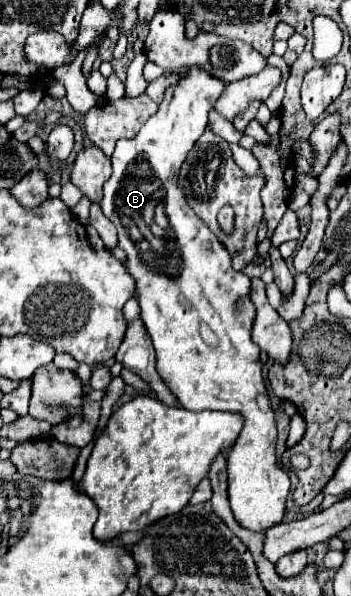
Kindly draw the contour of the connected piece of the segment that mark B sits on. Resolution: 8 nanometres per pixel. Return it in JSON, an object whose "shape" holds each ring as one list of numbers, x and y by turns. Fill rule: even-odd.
{"shape":[[198,65,186,67,186,73,178,77,176,85,166,89,164,101,158,111,144,123,134,139,120,139,112,153,112,177,106,181,104,199,100,203,104,215,118,229,118,245,126,253,124,267,136,281,134,297,140,305,140,319,152,337,156,349,156,369,172,393,180,399,180,405,192,411,198,409,218,409,218,411,238,411,244,417,242,433,228,453,228,497,234,517,240,525,250,531,262,531,274,527,284,517,284,503,290,491,288,473,278,467,274,447,276,447,276,425,274,411,270,407,268,391,262,381,260,369,260,349,252,343,250,333,254,325,254,303,250,301,250,277,232,267,232,257,218,241,214,233,200,221,200,217,188,207,182,189,178,189,176,179,186,153,194,147,196,139,204,133,208,123,208,113,220,93,224,83,210,77],[164,213,164,223,160,227,160,215]]}

